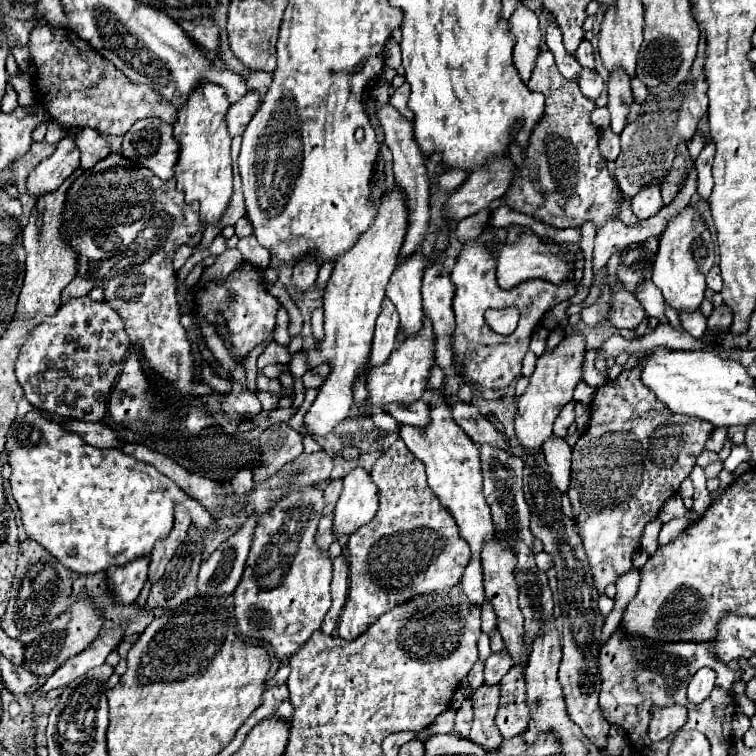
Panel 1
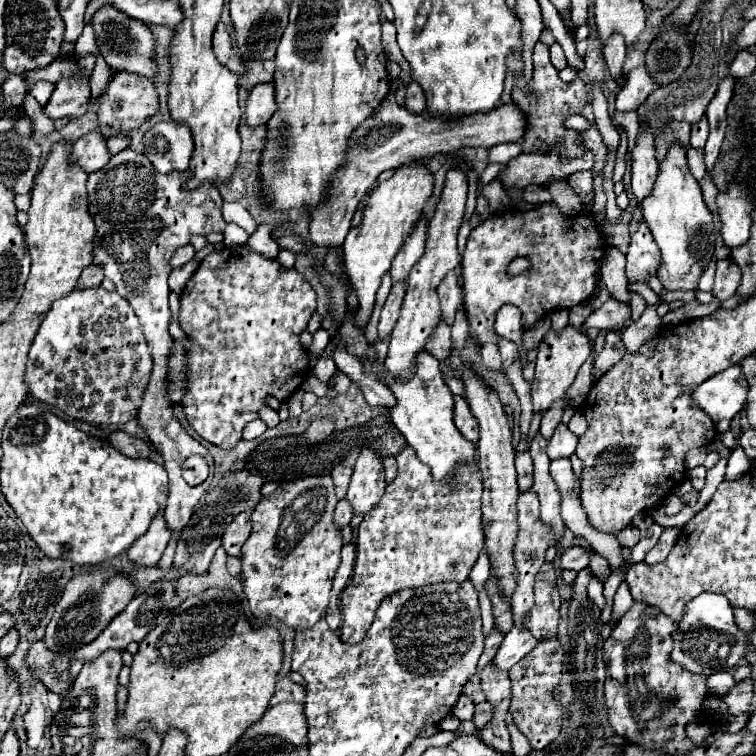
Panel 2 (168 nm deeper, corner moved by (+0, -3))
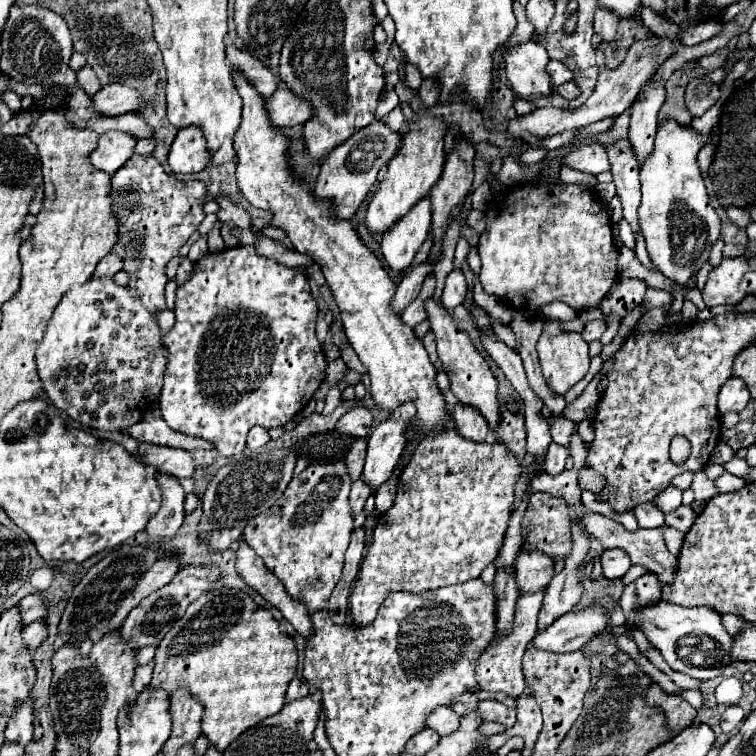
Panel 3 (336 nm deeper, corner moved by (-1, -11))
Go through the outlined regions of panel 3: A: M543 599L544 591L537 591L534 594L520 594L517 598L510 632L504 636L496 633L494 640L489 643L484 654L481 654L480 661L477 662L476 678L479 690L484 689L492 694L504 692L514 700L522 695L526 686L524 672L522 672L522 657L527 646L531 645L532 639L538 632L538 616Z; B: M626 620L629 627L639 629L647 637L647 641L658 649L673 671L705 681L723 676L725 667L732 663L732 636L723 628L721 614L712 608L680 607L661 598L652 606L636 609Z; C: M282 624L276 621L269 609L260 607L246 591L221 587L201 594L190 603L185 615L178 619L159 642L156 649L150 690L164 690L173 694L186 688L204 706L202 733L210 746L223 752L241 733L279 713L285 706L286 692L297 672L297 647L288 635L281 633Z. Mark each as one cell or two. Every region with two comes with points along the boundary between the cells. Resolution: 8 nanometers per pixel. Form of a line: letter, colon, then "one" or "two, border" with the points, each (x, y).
A: one
B: one
C: one

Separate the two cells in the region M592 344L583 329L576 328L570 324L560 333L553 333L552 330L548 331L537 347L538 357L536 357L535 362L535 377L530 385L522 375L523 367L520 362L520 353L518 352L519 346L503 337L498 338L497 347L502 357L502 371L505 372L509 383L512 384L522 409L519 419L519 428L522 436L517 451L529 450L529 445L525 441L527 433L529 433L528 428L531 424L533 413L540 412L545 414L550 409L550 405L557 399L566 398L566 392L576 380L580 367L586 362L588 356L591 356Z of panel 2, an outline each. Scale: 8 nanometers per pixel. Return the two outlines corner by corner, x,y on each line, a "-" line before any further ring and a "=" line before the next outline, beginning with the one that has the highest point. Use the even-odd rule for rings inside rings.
570,324
560,333
553,333
550,330
544,335
537,347
535,377
530,388
531,406
534,414
536,412
545,414
557,399
566,398
566,392
576,380
580,367
586,362
588,356
591,356
592,344
583,329
=
499,337
497,347
500,350
499,353
502,357
502,371
505,372
505,376
507,376
509,383
512,384
522,409
522,414
519,419
519,428
522,436
520,444
517,447
517,451
529,450
529,445
525,441
527,433
529,433
528,428
531,424
530,421
532,421
533,417
530,398
531,385
525,381
522,375
523,367
522,363
520,362
520,353
518,352
519,346
511,343
511,341
507,341
507,339
504,339
503,337

